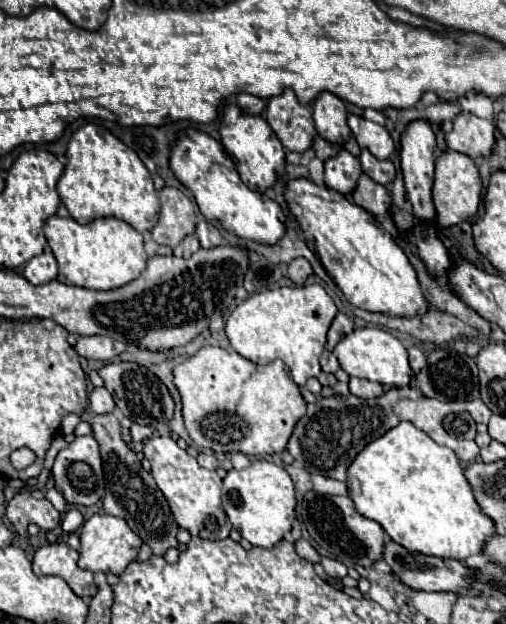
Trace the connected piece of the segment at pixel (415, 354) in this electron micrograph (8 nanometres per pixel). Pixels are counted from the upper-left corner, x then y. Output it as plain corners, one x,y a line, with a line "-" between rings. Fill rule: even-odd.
409,347
409,365
411,365
411,369
415,371
415,373
419,373
423,367
425,367
425,355
423,355
423,351
419,349
419,347

